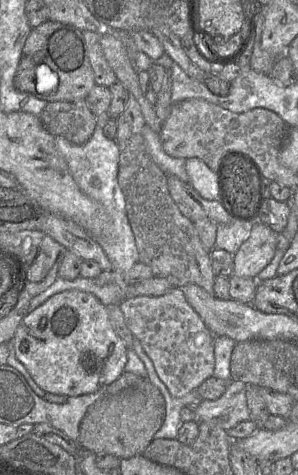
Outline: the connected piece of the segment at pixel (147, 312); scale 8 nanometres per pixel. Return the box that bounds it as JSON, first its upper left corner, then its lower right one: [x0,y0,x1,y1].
[120,287,214,398]

